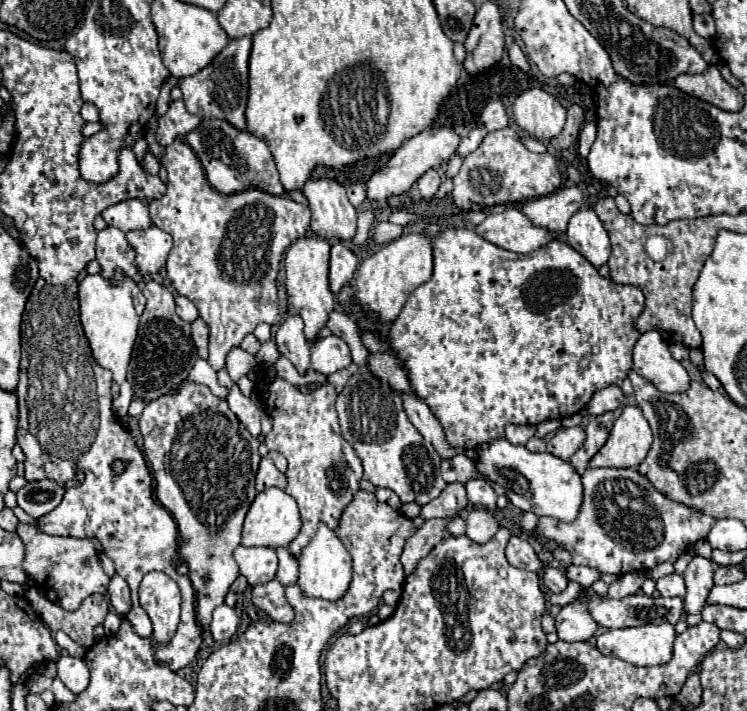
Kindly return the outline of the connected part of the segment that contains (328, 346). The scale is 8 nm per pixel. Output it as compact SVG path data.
M326 336L318 342L314 342L310 350L312 350L310 368L324 374L324 376L330 376L330 374L344 370L352 364L350 348L338 336Z

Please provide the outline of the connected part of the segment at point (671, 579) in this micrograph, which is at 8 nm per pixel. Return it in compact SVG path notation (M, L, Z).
M670 574L660 580L656 580L656 588L662 596L680 596L684 598L686 588L684 588L684 578L680 574Z

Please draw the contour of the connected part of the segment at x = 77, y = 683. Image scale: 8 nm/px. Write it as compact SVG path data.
M62 654L56 662L58 678L66 684L68 690L80 694L90 684L90 670L82 658L72 658L70 654Z

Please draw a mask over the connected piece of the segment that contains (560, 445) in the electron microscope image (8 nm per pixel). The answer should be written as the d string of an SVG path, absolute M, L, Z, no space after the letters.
M580 426L574 428L562 428L558 430L550 442L548 442L548 452L554 454L560 460L568 460L586 440L586 432Z

